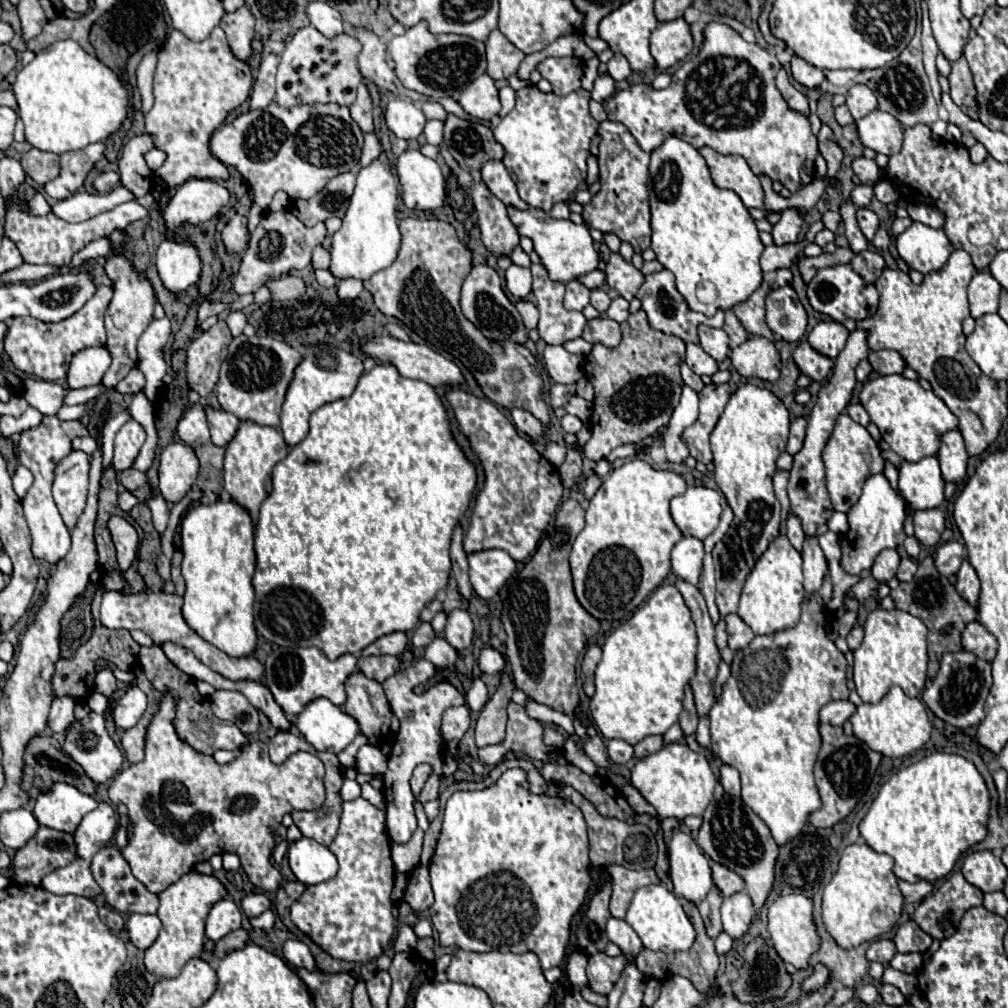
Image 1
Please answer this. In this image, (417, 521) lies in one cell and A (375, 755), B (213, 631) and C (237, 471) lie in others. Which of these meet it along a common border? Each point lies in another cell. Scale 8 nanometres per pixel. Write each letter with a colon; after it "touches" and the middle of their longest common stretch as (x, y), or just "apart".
A: apart
B: touches (252, 579)
C: touches (271, 484)

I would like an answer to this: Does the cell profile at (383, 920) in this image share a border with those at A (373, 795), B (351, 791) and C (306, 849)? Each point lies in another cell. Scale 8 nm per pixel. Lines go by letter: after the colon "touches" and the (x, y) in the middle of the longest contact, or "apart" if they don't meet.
A: touches (371, 803)
B: touches (352, 800)
C: touches (331, 876)

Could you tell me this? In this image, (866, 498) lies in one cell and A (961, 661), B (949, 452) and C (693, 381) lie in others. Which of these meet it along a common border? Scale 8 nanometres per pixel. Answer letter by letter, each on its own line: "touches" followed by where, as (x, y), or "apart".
A: apart
B: apart
C: apart

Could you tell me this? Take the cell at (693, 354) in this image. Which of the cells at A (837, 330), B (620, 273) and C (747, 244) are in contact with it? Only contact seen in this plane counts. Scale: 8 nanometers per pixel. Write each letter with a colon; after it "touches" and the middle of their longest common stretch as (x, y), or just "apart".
A: apart
B: apart
C: apart

